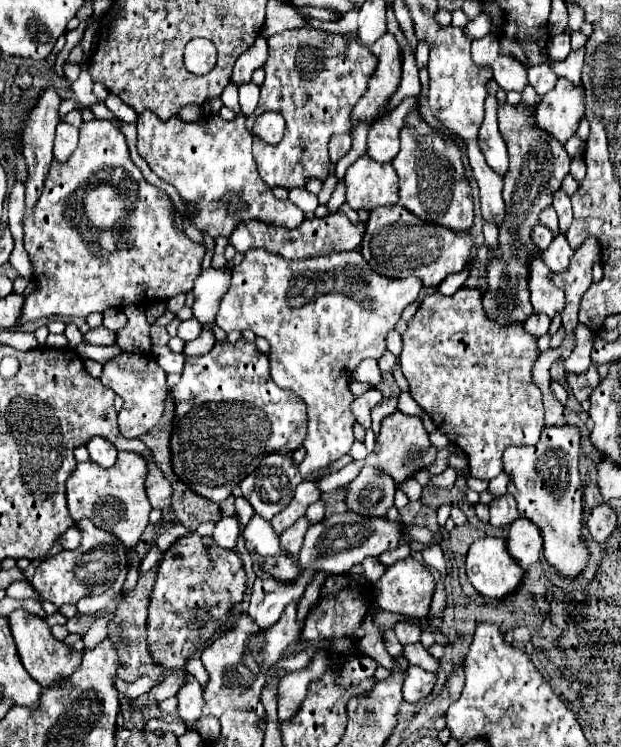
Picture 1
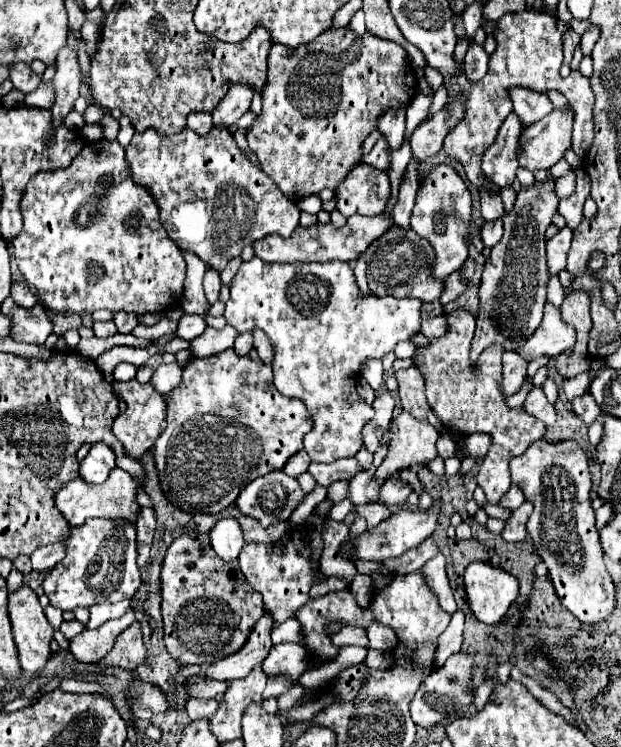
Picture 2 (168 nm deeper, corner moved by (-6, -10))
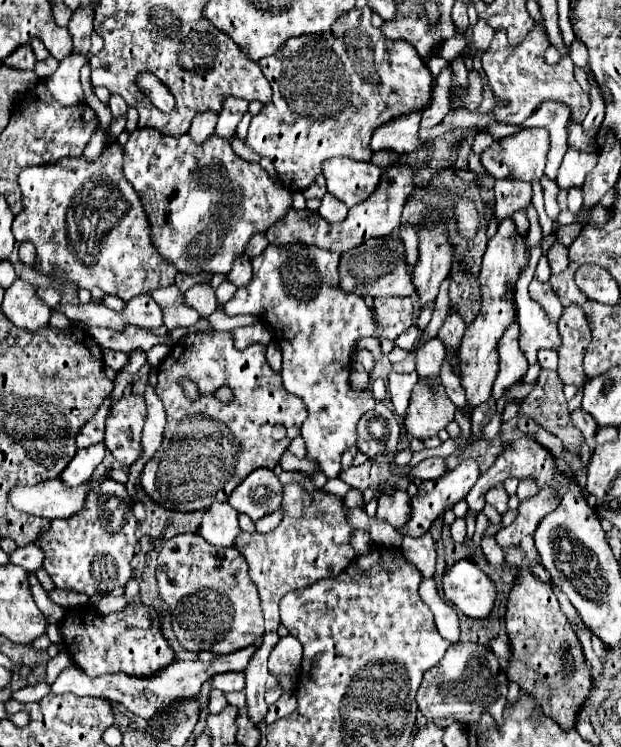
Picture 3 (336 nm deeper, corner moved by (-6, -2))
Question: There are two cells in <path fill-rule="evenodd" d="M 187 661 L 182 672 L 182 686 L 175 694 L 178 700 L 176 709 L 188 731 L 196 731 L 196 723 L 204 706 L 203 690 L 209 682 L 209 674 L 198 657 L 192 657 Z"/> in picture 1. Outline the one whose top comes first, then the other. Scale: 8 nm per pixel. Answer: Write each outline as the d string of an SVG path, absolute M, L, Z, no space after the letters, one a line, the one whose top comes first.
M192 657L187 661L183 671L189 672L189 674L195 676L197 682L201 684L201 688L205 689L207 682L209 682L209 674L207 674L207 670L205 670L203 663L198 657Z
M182 672L182 681L182 686L175 694L178 700L178 708L176 709L181 721L187 725L188 731L196 731L196 723L202 715L204 706L204 689L197 682L197 678L189 672Z

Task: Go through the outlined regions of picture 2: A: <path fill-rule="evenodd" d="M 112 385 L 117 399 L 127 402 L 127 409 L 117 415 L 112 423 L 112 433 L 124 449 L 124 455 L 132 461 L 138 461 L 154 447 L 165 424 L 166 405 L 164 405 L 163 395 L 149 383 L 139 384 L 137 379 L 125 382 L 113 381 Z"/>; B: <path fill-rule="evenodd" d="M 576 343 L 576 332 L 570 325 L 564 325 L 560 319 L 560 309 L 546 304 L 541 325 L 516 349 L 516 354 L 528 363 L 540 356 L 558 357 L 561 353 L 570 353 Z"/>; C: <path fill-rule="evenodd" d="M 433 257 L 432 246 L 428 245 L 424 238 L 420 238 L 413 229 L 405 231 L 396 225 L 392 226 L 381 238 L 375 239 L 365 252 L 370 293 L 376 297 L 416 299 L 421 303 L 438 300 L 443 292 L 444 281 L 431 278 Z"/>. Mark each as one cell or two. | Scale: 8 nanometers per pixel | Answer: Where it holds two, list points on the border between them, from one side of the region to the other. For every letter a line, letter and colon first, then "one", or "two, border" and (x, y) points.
A: one
B: one
C: one

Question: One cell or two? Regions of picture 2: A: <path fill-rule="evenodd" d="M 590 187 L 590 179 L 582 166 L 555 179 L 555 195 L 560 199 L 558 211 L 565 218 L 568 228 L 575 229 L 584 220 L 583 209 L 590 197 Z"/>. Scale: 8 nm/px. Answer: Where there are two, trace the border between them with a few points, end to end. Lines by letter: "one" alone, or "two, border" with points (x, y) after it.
A: two, border (574, 170), (574, 190), (566, 197), (560, 199)

